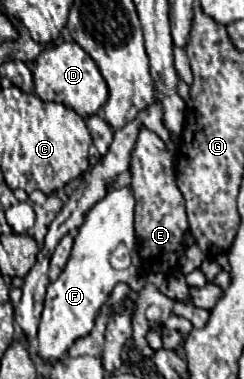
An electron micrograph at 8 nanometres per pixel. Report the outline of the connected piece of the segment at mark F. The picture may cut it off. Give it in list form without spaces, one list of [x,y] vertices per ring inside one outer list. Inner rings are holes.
[[[110,182],[106,186],[106,196],[96,202],[88,212],[74,236],[74,246],[70,258],[58,276],[46,290],[44,310],[38,324],[38,354],[46,362],[54,362],[66,356],[72,342],[88,334],[94,326],[94,318],[108,300],[108,294],[118,282],[126,282],[134,292],[146,286],[146,274],[140,268],[138,238],[134,230],[134,196],[128,186],[118,186]],[[124,244],[132,254],[132,264],[126,270],[114,270],[110,266],[110,254]]]

